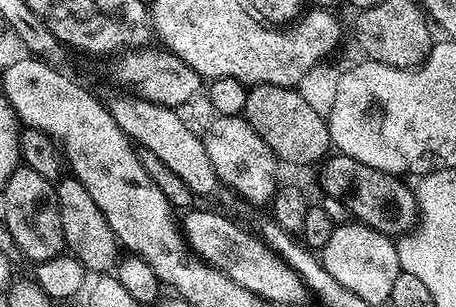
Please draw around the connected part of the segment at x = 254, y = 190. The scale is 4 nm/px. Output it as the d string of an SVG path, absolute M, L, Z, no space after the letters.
M218 115L212 121L214 123L210 125L209 132L204 132L203 138L207 157L211 157L218 180L253 203L268 204L279 186L279 160L273 156L271 149L267 149L267 145L263 145L263 137L259 137L259 133L255 133L241 115Z

